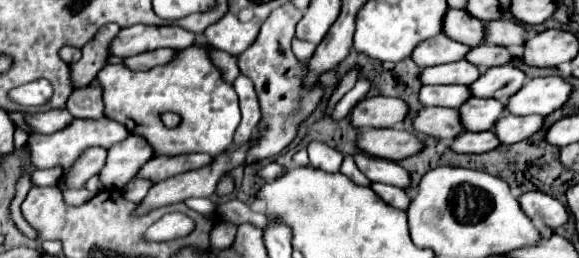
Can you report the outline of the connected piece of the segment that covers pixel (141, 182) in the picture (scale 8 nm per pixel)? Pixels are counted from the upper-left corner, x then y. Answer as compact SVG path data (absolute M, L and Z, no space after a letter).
M134 179L124 188L124 196L131 202L140 202L154 184L145 179Z

